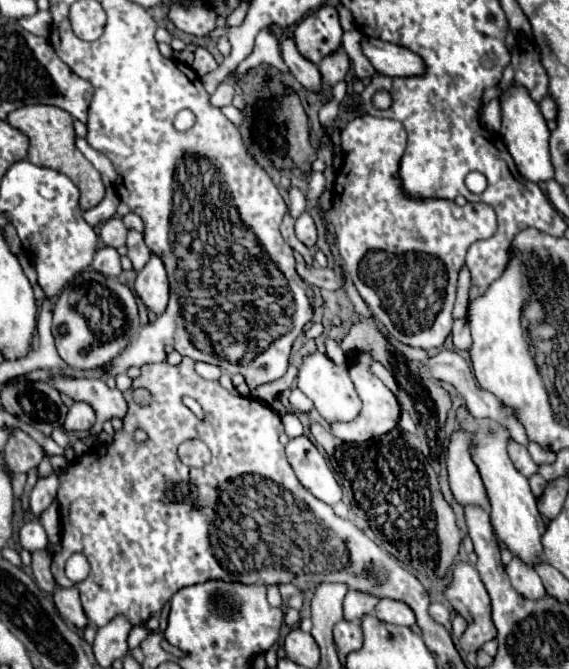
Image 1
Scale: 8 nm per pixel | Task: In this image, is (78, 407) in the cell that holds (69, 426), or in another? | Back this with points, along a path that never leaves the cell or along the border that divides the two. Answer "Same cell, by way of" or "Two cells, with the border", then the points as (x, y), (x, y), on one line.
Same cell, by way of (76, 417)

